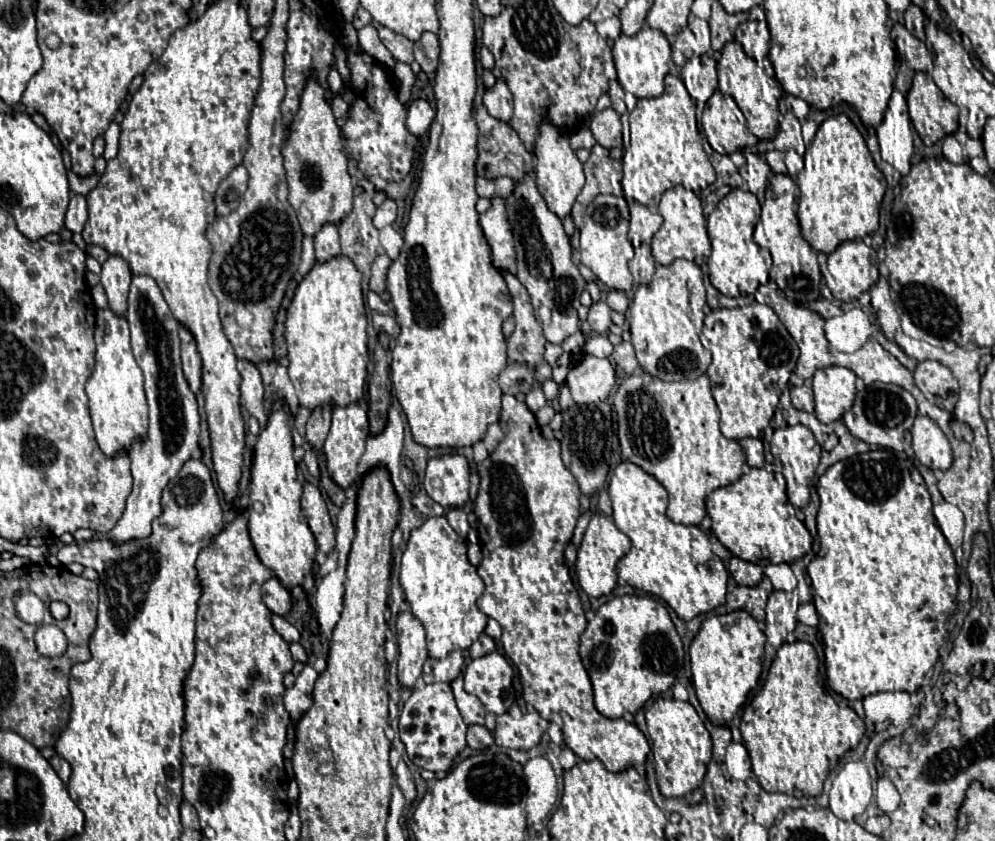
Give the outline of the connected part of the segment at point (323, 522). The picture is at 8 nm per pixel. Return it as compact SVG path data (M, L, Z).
M304 484L304 494L302 494L302 510L308 520L308 526L316 538L316 546L320 552L328 554L336 548L335 526L332 526L330 514L320 488L314 484Z

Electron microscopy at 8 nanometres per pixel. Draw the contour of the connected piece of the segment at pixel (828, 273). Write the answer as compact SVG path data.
M848 240L842 242L830 256L828 256L828 266L824 270L826 284L832 292L832 296L840 302L852 302L856 300L862 292L868 292L880 278L878 274L878 258L876 250L866 246L862 240Z

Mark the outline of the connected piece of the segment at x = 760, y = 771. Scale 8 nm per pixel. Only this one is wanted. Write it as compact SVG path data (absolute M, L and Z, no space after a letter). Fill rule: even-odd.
M784 642L776 652L764 686L744 706L740 722L742 742L750 754L752 772L766 792L782 792L796 798L822 794L822 784L828 778L834 760L838 760L848 750L856 748L866 732L864 720L858 718L858 714L852 708L836 704L836 700L828 694L818 666L820 662L810 642Z

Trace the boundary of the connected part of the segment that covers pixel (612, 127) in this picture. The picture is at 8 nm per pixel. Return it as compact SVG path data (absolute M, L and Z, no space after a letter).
M614 108L596 112L590 122L590 132L604 148L622 148L622 122Z

